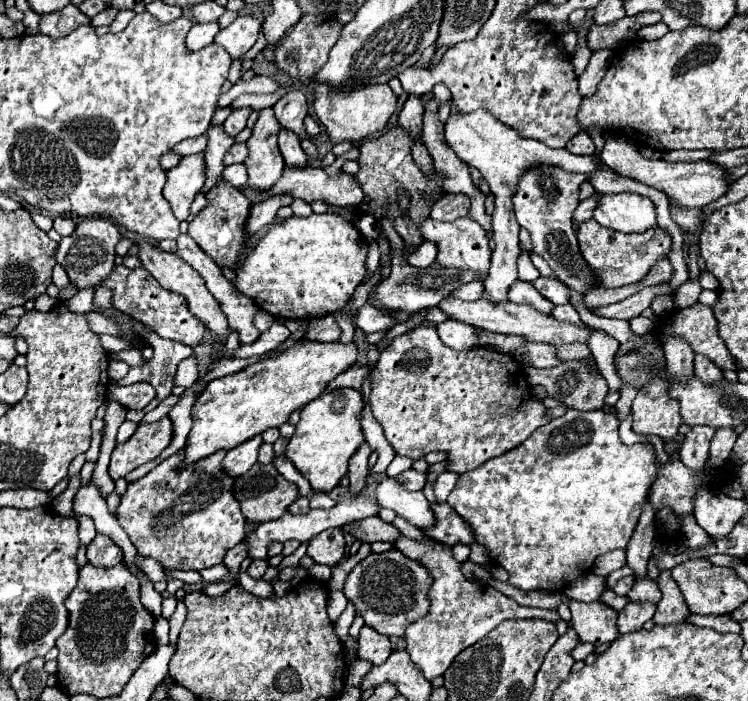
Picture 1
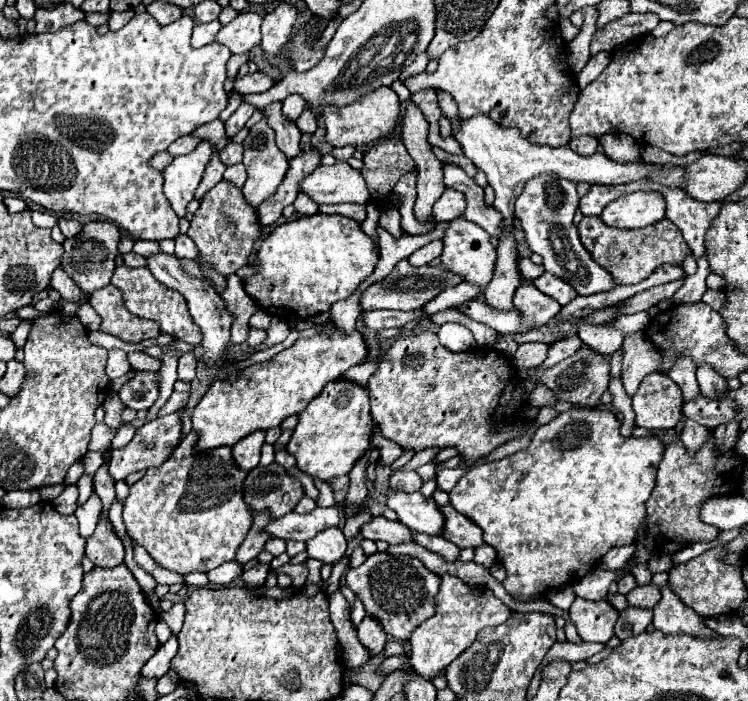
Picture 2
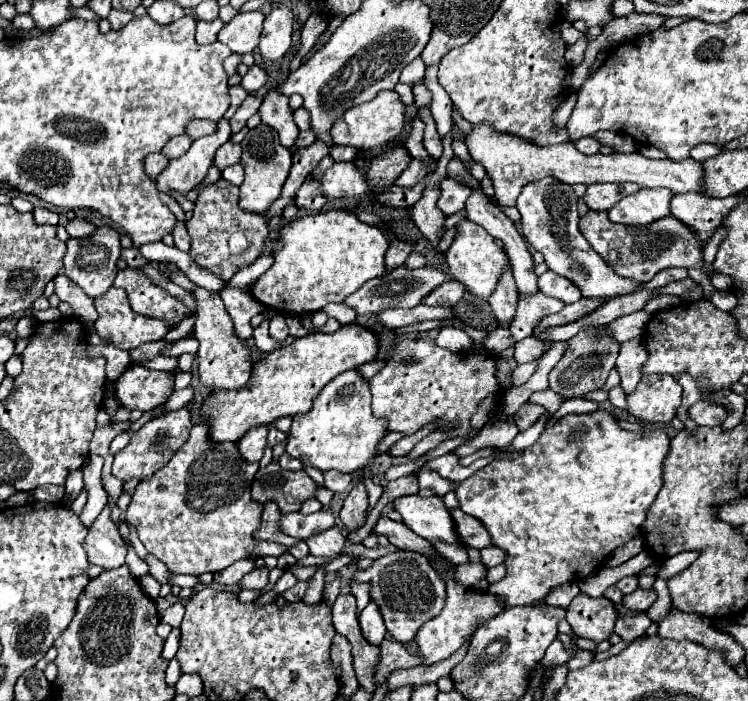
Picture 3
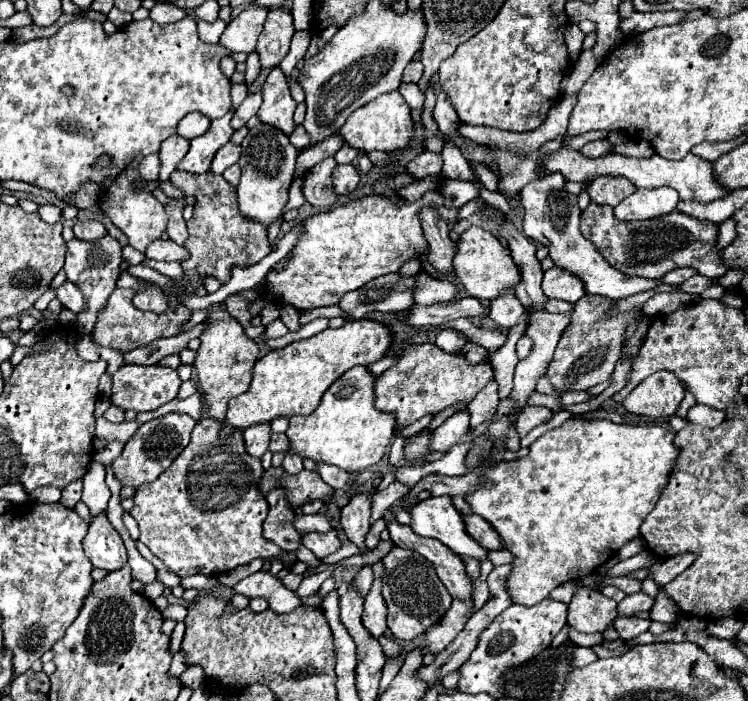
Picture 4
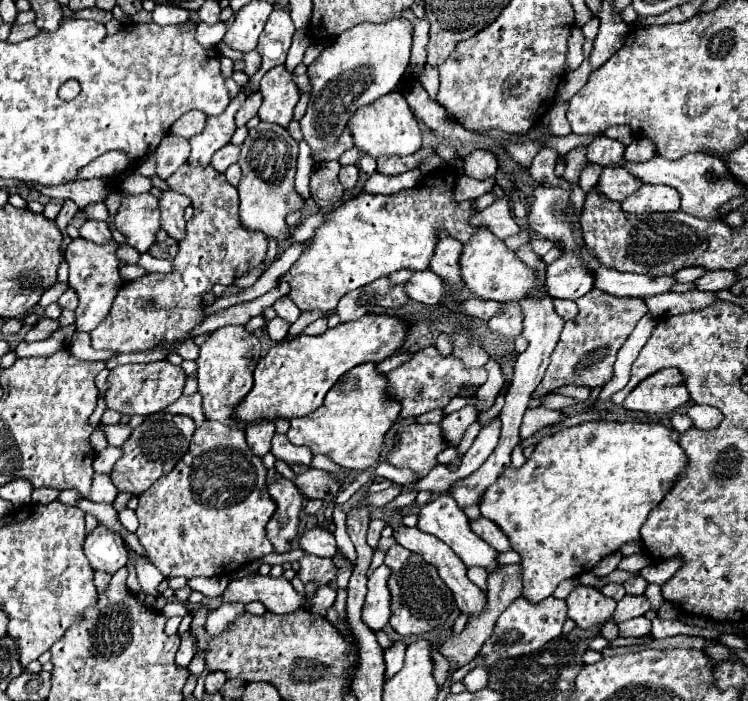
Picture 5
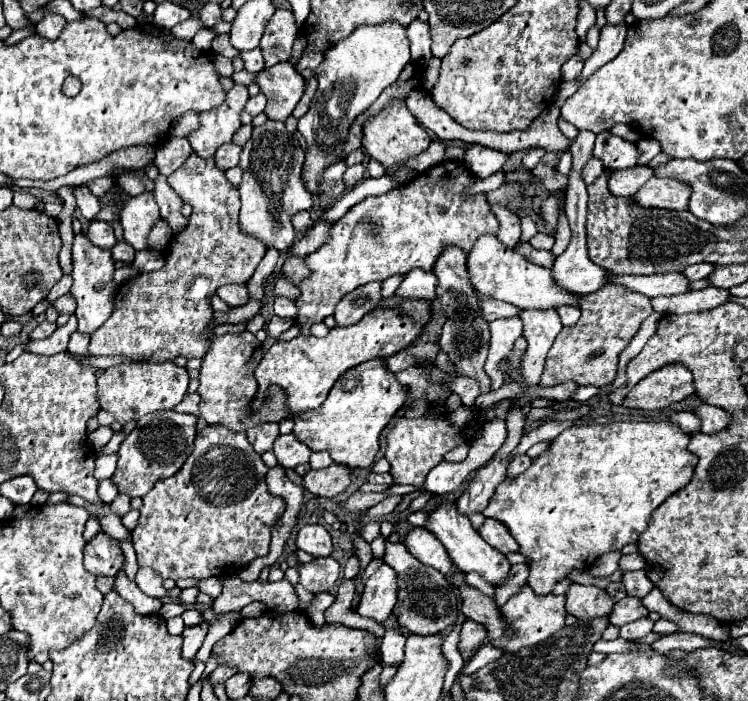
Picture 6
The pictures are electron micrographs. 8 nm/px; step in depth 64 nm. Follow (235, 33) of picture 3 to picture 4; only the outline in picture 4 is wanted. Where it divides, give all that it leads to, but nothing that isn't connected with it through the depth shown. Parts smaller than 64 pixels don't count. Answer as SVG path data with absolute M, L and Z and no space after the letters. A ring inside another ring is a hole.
M248 8L232 18L220 38L220 44L232 52L254 52L258 36L262 32L268 8Z

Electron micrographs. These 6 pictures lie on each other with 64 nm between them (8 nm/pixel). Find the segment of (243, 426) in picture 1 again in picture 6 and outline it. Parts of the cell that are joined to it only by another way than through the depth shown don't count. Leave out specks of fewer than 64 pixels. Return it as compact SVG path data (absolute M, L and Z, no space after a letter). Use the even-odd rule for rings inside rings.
M406 300L396 310L374 308L364 316L360 322L348 328L332 328L324 338L316 336L298 336L290 342L276 342L260 360L254 376L258 380L256 400L252 400L252 412L262 408L264 398L268 396L270 384L280 386L286 392L286 410L288 418L298 416L306 410L316 410L324 398L328 396L330 388L338 380L340 374L346 370L374 360L374 358L388 358L402 348L410 346L420 330L430 320L430 302L424 300Z

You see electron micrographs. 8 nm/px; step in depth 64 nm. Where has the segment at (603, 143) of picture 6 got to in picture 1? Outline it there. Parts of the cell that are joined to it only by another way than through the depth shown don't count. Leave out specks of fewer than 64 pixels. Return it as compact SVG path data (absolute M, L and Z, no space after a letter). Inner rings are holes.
M580 132L580 134L576 134L576 136L566 144L566 150L572 152L572 154L588 156L588 154L592 154L596 148L594 148L592 138L590 138L586 132Z

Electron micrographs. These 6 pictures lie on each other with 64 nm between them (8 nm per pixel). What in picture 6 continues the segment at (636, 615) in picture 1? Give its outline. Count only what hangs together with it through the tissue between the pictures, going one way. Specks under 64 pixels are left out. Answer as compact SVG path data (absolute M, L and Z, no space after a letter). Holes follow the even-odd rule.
M640 618L640 620L636 620L636 622L628 622L628 624L624 624L622 628L620 628L620 638L624 638L624 640L632 640L632 638L642 638L642 636L646 636L648 632L652 632L652 620L648 620L648 618Z

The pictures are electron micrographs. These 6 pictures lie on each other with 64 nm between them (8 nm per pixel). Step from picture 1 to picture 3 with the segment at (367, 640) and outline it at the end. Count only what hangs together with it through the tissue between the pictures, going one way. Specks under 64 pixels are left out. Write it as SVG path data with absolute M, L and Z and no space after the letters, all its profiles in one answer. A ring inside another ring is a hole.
M370 602L362 614L360 614L360 630L364 632L364 638L374 644L374 646L380 646L380 642L384 640L386 636L386 628L384 628L384 620L382 620L382 614L378 610L378 606L374 602Z

